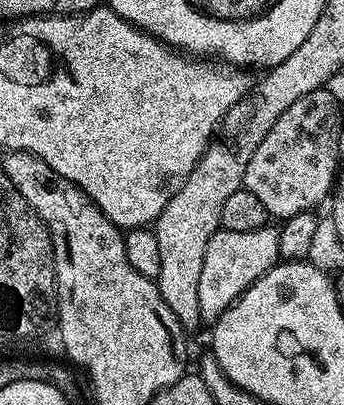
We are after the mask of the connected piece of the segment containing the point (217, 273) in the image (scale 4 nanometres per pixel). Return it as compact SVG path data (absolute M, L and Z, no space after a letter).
M268 224L253 232L229 232L219 229L205 247L205 260L201 260L201 280L197 284L200 319L207 324L214 323L215 319L220 318L252 284L268 274L279 261L279 231L274 225Z

